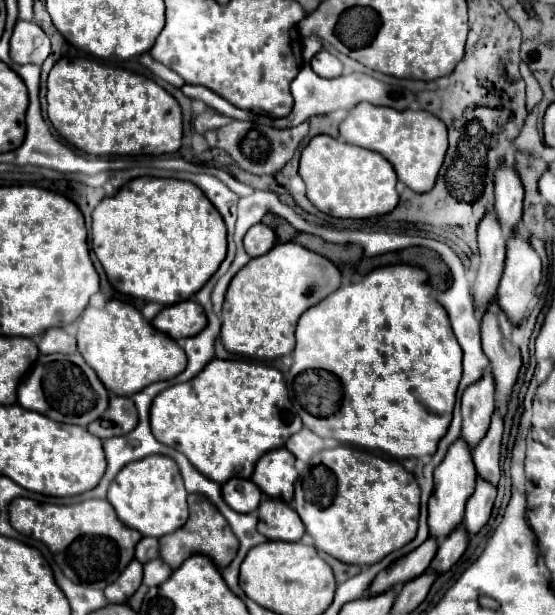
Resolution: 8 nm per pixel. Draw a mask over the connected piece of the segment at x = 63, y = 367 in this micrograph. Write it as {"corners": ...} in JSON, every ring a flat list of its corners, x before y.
{"corners":[[42,354,20,382,18,404,56,422,88,426,108,408,108,390,80,354]]}

